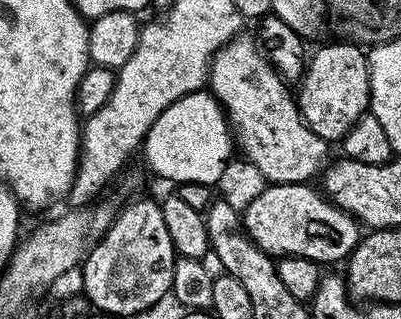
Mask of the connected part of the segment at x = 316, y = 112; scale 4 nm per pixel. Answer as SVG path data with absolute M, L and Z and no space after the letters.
M328 42L318 47L307 59L298 89L294 94L296 104L313 135L324 142L339 143L370 110L371 78L367 53L352 42Z

